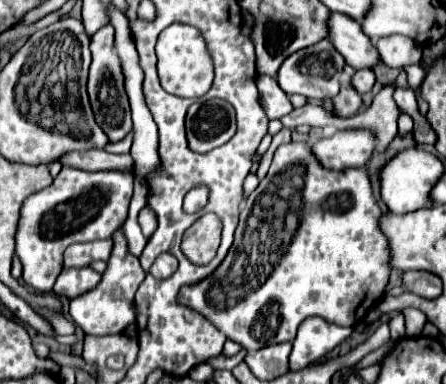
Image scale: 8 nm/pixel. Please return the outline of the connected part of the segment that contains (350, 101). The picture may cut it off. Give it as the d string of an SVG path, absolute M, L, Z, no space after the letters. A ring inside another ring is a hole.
M343 82L339 94L333 98L333 112L341 118L347 118L347 116L353 116L355 112L359 112L359 106L361 106L361 96L357 90L351 88L349 82Z

